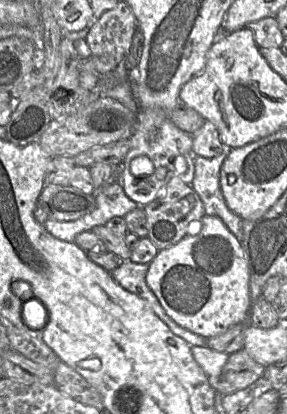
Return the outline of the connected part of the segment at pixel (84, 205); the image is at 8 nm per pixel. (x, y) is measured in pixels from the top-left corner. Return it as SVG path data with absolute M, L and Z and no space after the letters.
M45 184L39 203L49 209L49 217L56 221L73 221L92 212L96 206L93 195L68 185Z

